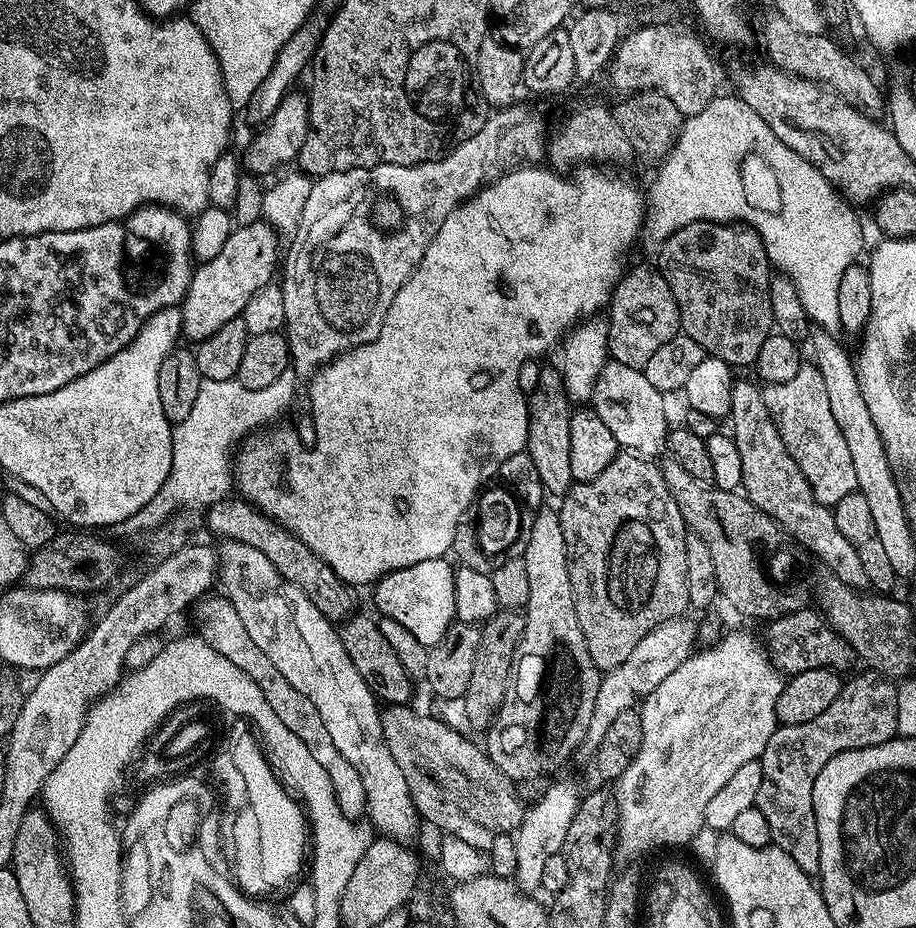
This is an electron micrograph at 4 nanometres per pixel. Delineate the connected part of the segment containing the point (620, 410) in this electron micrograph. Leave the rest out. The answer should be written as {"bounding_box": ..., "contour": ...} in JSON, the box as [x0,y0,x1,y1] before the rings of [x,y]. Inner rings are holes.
{"bounding_box":[590,359,670,458],"contour":[[[609,359],[594,382],[590,408],[598,414],[598,418],[602,418],[602,422],[606,422],[621,449],[634,452],[637,456],[656,458],[659,452],[665,451],[670,431],[668,416],[664,413],[664,400],[662,393],[646,382],[643,370]]]}

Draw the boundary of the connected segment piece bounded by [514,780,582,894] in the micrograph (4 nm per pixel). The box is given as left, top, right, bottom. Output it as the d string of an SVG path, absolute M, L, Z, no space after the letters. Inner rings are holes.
M558 780L541 794L533 808L531 805L525 811L524 820L514 833L518 850L518 870L514 880L520 891L532 894L540 888L546 858L552 853L563 853L566 834L570 834L570 822L581 799L582 792L576 789L574 781Z

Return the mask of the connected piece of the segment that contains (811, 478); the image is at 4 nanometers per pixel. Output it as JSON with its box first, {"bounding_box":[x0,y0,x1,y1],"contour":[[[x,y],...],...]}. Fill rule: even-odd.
{"bounding_box":[763,363,856,506],"contour":[[[801,363],[798,374],[794,374],[790,382],[767,385],[763,394],[766,410],[770,410],[770,418],[778,434],[782,434],[786,450],[790,450],[794,462],[798,462],[798,470],[802,470],[806,482],[810,482],[814,498],[835,506],[846,494],[856,491],[854,462],[850,459],[846,438],[842,438],[842,430],[838,430],[838,422],[834,422],[830,401],[826,399],[826,386],[815,363]]]}

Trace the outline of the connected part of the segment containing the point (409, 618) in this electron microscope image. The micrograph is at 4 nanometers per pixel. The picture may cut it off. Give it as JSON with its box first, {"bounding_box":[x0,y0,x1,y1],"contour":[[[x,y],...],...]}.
{"bounding_box":[374,559,456,649],"contour":[[[447,559],[418,562],[409,568],[381,576],[374,585],[376,608],[381,617],[397,620],[427,649],[433,648],[456,620],[454,610],[454,568]]]}

